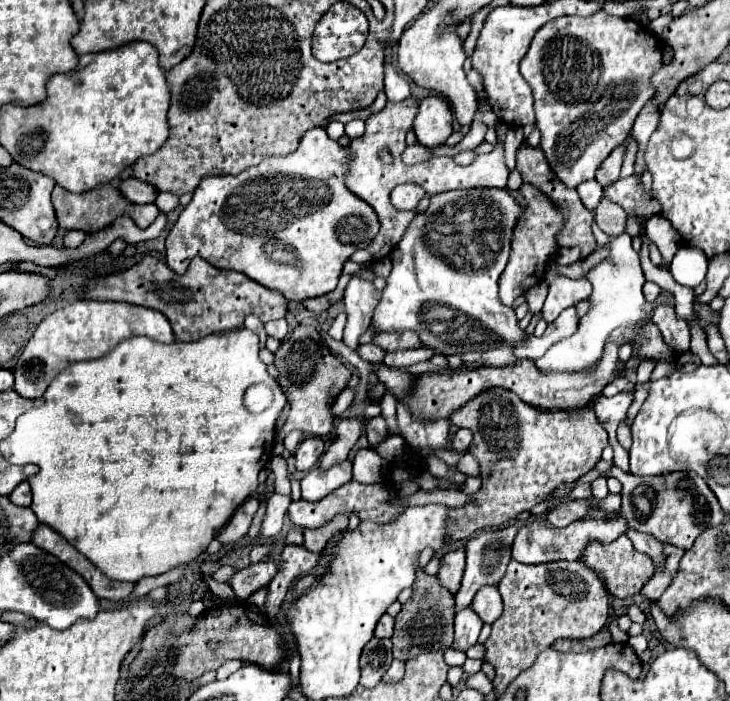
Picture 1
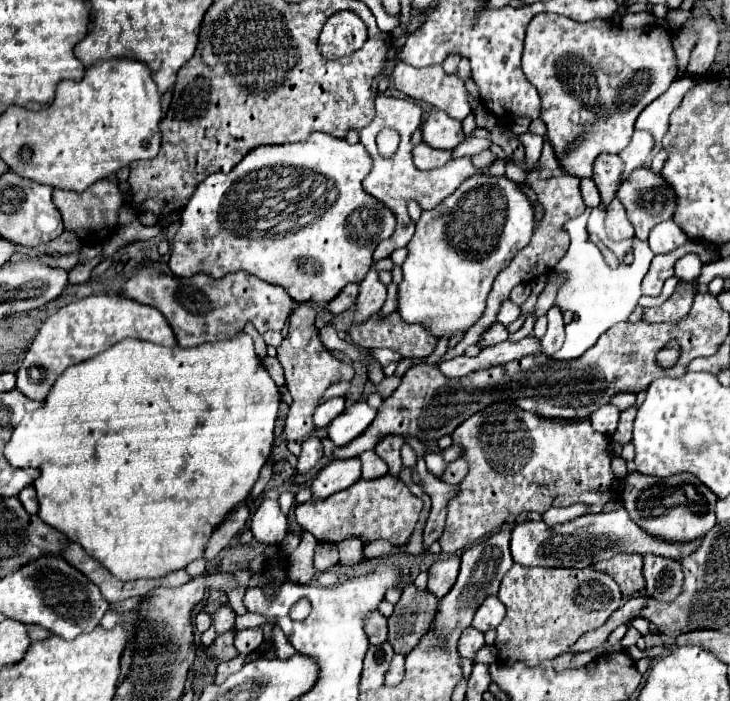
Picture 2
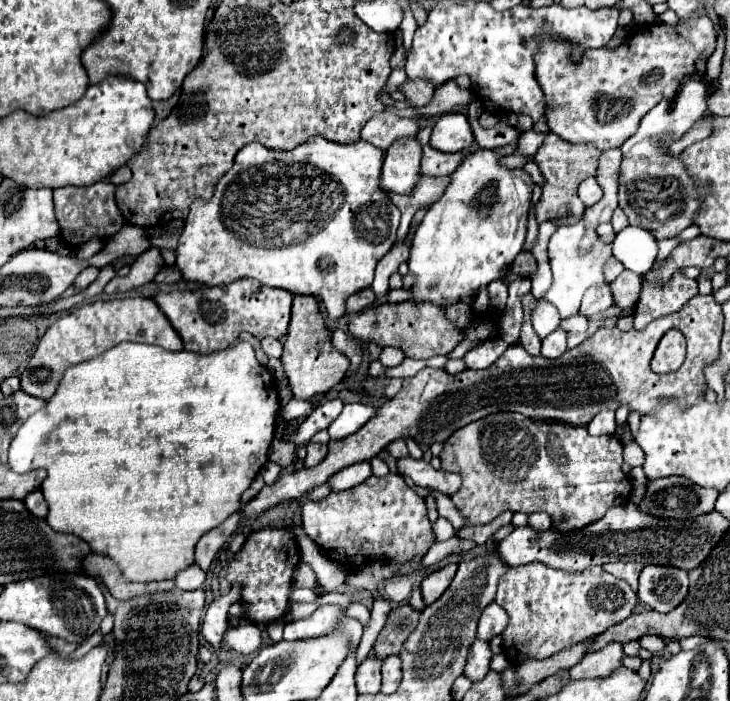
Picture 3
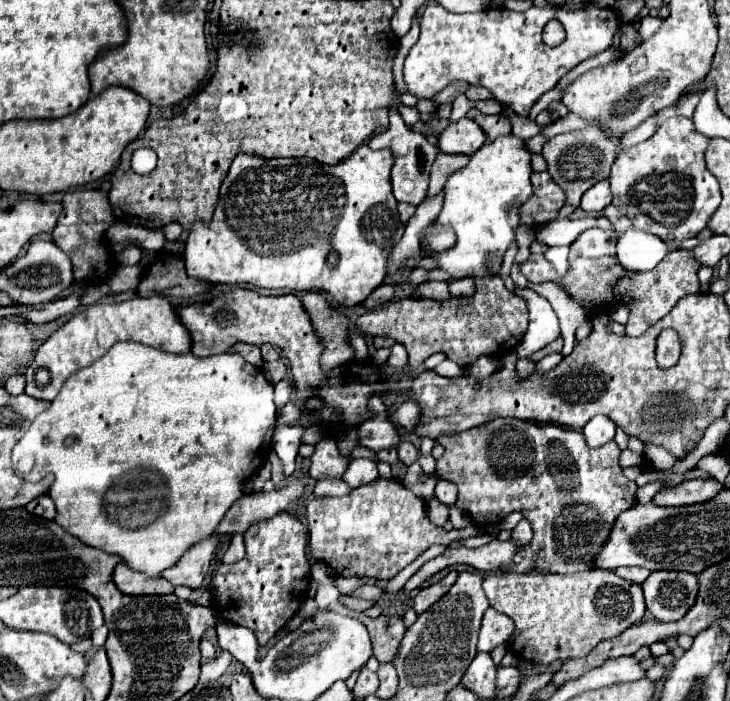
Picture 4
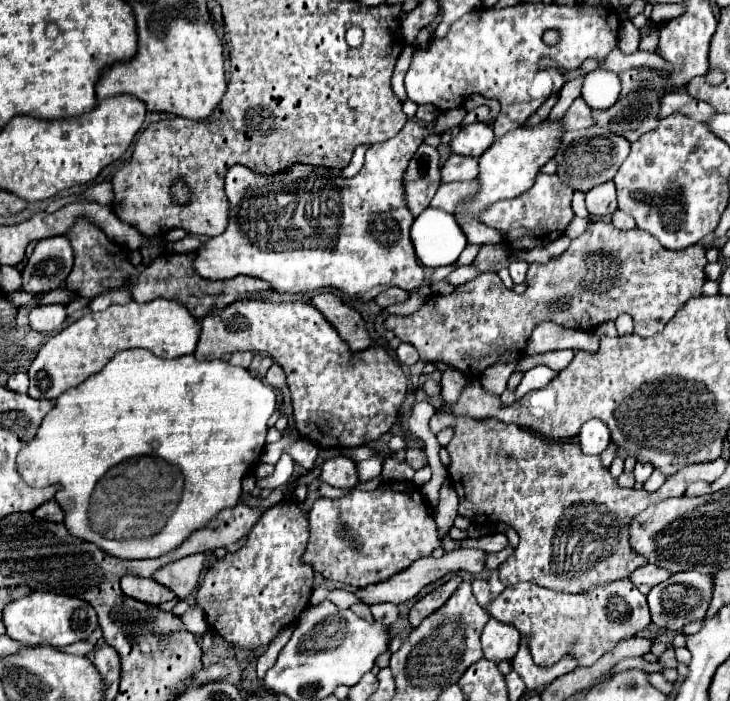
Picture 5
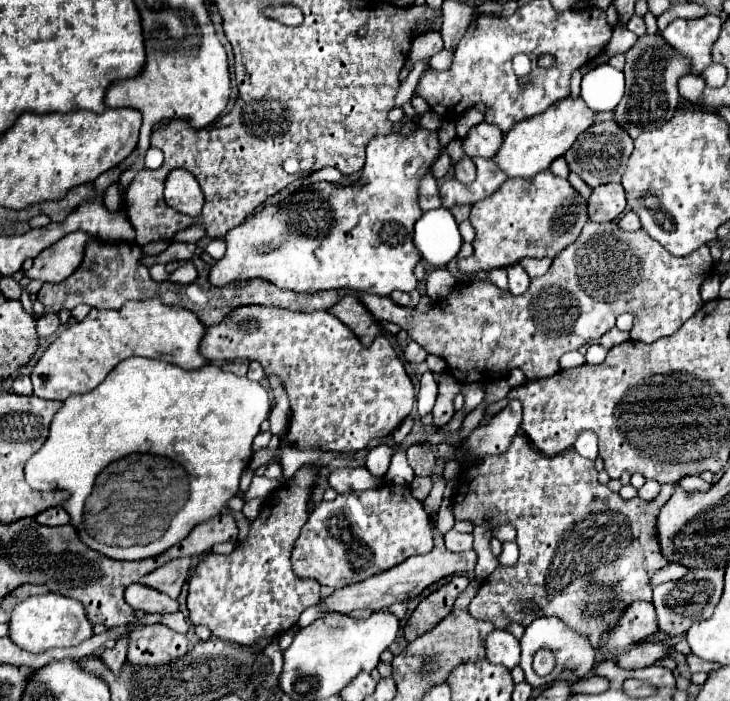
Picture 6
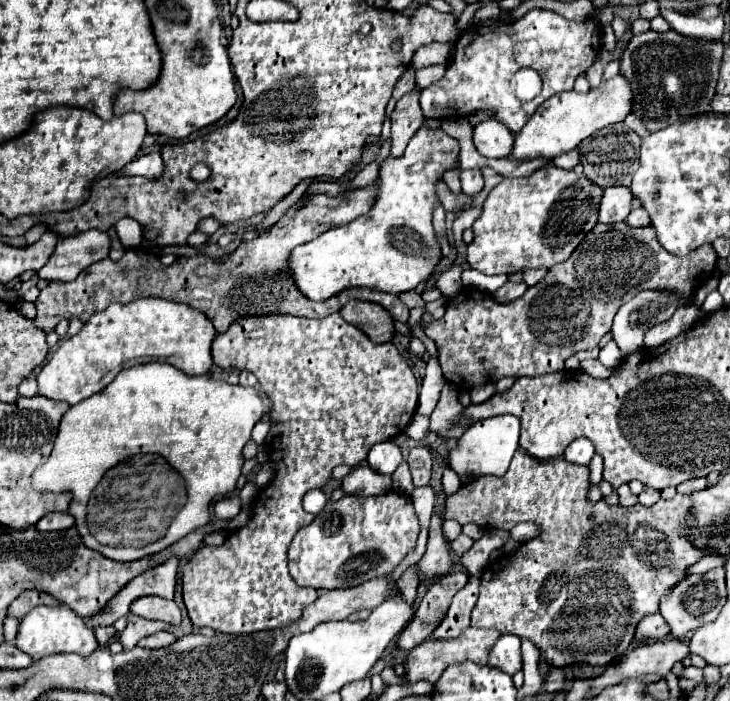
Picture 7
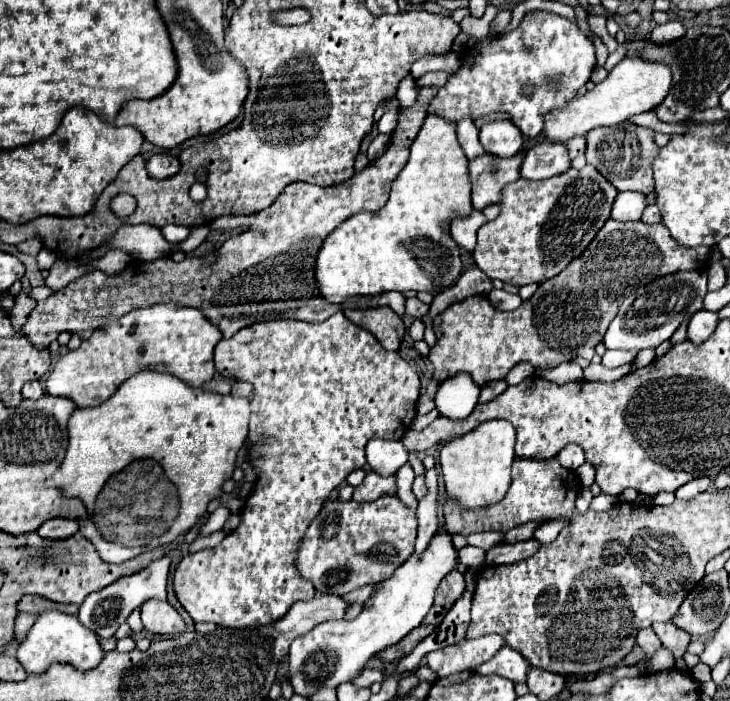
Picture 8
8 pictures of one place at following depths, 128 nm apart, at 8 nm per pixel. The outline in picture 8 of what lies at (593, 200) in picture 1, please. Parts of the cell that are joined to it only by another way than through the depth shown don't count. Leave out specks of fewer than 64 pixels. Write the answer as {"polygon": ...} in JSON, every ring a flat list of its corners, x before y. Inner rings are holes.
{"polygon":[[620,192,616,202,614,202,614,208,612,208,612,218,614,220,622,220,622,222,640,220,646,206,648,206,648,202,646,202,644,194]]}

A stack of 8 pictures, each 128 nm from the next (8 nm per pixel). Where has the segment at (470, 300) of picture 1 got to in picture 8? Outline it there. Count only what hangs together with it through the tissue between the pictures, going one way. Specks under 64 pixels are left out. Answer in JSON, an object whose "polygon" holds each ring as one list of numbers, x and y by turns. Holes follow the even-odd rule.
{"polygon":[[626,56,620,64,614,66,608,78,596,84,596,88,590,90,586,96,578,96,568,106,552,110,544,122,544,136,550,142,568,142,570,138,586,136,592,128,614,126,634,114,650,112,652,108,662,104,666,92,670,90,670,84,672,72,670,68,666,68,666,64,654,64,650,60]]}

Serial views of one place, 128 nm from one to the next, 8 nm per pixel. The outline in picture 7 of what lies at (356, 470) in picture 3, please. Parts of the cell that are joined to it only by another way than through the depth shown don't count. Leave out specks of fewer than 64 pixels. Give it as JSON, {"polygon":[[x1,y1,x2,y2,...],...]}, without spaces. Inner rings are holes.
{"polygon":[[380,442,370,448,366,460,372,470,376,470,380,474,392,474,402,462,402,452,392,442]]}

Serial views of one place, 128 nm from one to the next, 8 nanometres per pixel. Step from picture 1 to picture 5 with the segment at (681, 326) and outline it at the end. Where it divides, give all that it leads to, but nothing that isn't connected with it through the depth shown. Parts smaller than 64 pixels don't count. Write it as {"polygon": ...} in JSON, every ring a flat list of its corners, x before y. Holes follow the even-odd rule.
{"polygon":[[590,222,590,226,572,240,570,248,556,260,548,264,532,266,528,274,528,288,522,294,514,294,508,290,498,274,480,274,472,282,458,286,448,296,432,296,418,312,410,316,388,316,388,330,392,330,402,342,408,342,418,348,422,362,444,362,474,382,480,380,482,372,498,362,512,362,520,360,522,352,526,352,526,340,530,340,530,332,542,320,554,320,554,324,562,324,570,330,594,330,598,324,616,320,622,312,630,314,633,320,634,334,642,338,650,338,674,318,682,304,690,298,698,298,702,294,702,284,706,282,704,266,706,248,702,244,694,244,686,250,672,252,662,248,658,240,654,240,648,232,634,228,634,230,618,230,606,222]]}

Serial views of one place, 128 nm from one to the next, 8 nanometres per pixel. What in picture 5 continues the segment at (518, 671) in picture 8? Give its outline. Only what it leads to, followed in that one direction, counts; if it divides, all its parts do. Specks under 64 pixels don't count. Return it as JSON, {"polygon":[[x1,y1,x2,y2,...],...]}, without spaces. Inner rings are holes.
{"polygon":[[494,618,488,620,482,632,482,650,484,658,492,662,504,662,512,660,518,652,520,644,520,632,512,624,498,622]]}

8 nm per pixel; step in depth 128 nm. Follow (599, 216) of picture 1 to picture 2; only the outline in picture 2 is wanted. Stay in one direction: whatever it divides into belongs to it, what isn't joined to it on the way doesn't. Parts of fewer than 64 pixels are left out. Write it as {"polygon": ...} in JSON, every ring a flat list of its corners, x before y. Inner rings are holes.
{"polygon":[[612,200,612,204,606,210,606,234,612,240,626,240,634,238,634,228,618,200]]}

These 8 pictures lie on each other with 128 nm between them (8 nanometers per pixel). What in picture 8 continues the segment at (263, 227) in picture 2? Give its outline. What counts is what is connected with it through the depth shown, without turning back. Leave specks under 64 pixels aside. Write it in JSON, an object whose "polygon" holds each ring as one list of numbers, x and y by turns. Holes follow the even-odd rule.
{"polygon":[[428,116,410,148,408,164,394,180,386,206,378,212,354,214,324,240,316,262,316,280,324,300,344,304,354,296,378,296,390,290,396,292,432,290,440,294,458,280,458,276,462,274,460,246,452,240,450,230,442,232,442,224,450,226,454,218,470,216,472,202,470,202,468,160,466,154,462,152,462,146,458,144,454,124,456,122,442,120,442,116]]}

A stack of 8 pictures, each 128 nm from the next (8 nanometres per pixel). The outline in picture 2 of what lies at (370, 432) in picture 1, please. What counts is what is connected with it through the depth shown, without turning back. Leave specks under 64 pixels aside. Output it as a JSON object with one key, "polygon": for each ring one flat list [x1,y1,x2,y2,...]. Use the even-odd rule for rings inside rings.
{"polygon":[[386,436,374,448,374,452,388,464,388,468,390,468,388,472,392,476,398,476,398,472,402,468,402,460,400,460,402,446,404,446,404,436]]}

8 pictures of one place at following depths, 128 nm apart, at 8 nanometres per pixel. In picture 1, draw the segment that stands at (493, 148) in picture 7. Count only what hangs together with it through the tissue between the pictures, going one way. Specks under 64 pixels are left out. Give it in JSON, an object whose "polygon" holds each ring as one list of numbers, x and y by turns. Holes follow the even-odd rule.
{"polygon":[[438,96,420,100,418,116,414,120,414,132,422,146,428,148,442,146,448,140,448,136,454,132,452,112,448,102,440,100]]}

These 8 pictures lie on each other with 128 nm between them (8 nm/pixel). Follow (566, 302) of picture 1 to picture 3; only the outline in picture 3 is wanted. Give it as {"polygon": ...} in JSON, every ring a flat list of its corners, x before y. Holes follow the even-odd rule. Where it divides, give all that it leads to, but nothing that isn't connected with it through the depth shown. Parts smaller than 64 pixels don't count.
{"polygon":[[558,328,556,332,552,332,546,340,542,340,542,356,544,358,558,358,566,352,566,334]]}

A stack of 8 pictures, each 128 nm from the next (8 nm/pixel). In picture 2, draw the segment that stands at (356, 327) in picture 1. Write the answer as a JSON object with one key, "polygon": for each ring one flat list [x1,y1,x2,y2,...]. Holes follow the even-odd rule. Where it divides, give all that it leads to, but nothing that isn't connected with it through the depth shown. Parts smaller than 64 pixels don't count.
{"polygon":[[370,270,368,276,360,282,354,324,360,324,372,314,376,314,382,308,384,300,386,300,386,286,382,286,382,282,378,280,378,270]]}

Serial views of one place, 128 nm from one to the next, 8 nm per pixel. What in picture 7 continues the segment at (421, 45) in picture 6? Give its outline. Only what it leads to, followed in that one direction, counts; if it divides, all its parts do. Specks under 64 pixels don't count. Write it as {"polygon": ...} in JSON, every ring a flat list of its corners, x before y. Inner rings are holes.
{"polygon":[[432,44,432,46,422,46,414,58,412,58,412,68,420,70,432,64,450,64,450,56,454,54,454,44]]}

